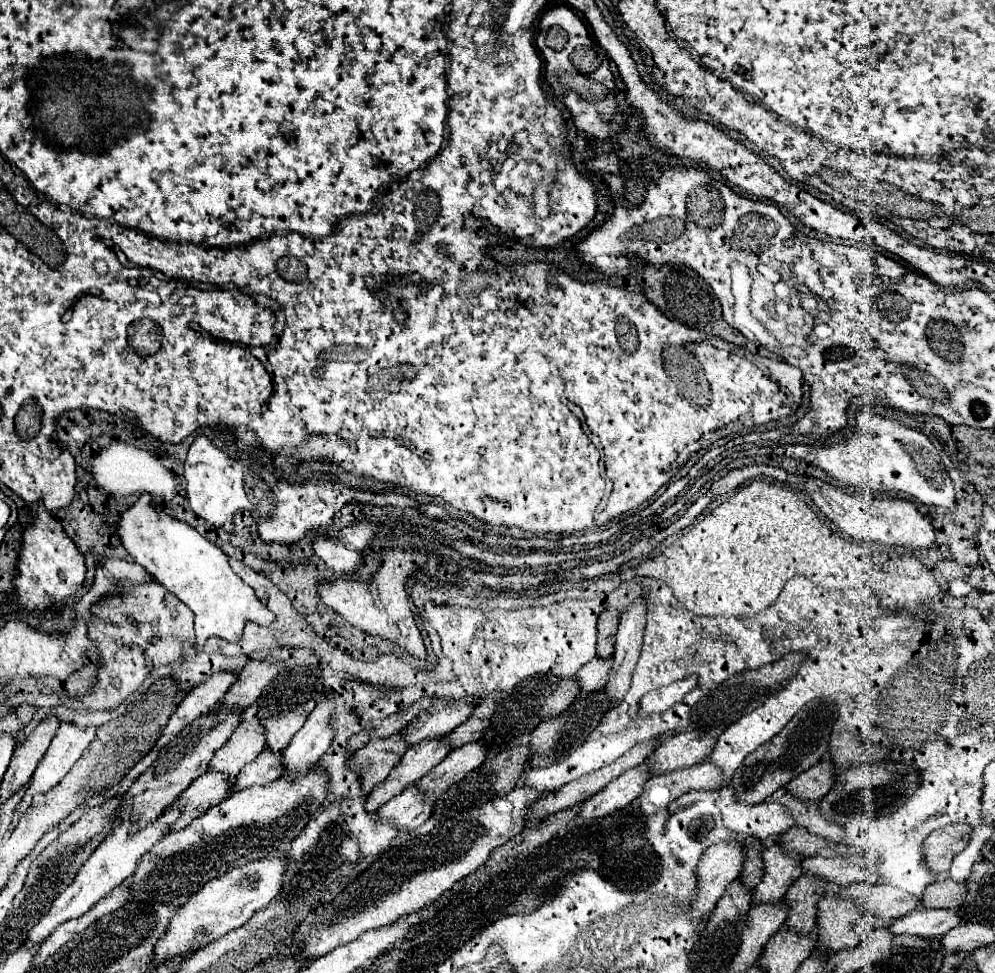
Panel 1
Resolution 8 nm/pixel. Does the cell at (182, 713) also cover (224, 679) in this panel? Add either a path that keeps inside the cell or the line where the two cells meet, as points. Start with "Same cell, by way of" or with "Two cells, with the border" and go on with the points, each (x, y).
Same cell, by way of (205, 700)

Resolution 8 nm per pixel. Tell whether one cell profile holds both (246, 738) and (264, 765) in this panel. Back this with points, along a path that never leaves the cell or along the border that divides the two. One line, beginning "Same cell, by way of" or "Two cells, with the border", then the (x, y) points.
Two cells, with the border (233, 780), (248, 763), (255, 761), (256, 757), (259, 757), (266, 747)

